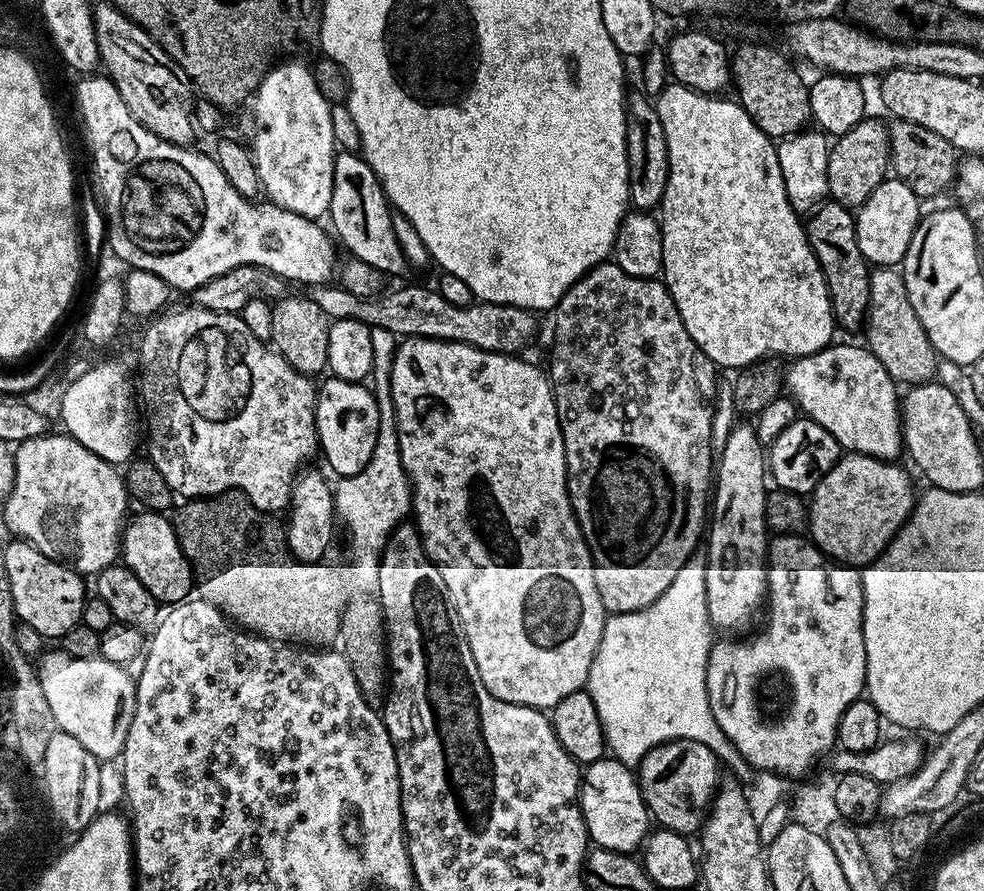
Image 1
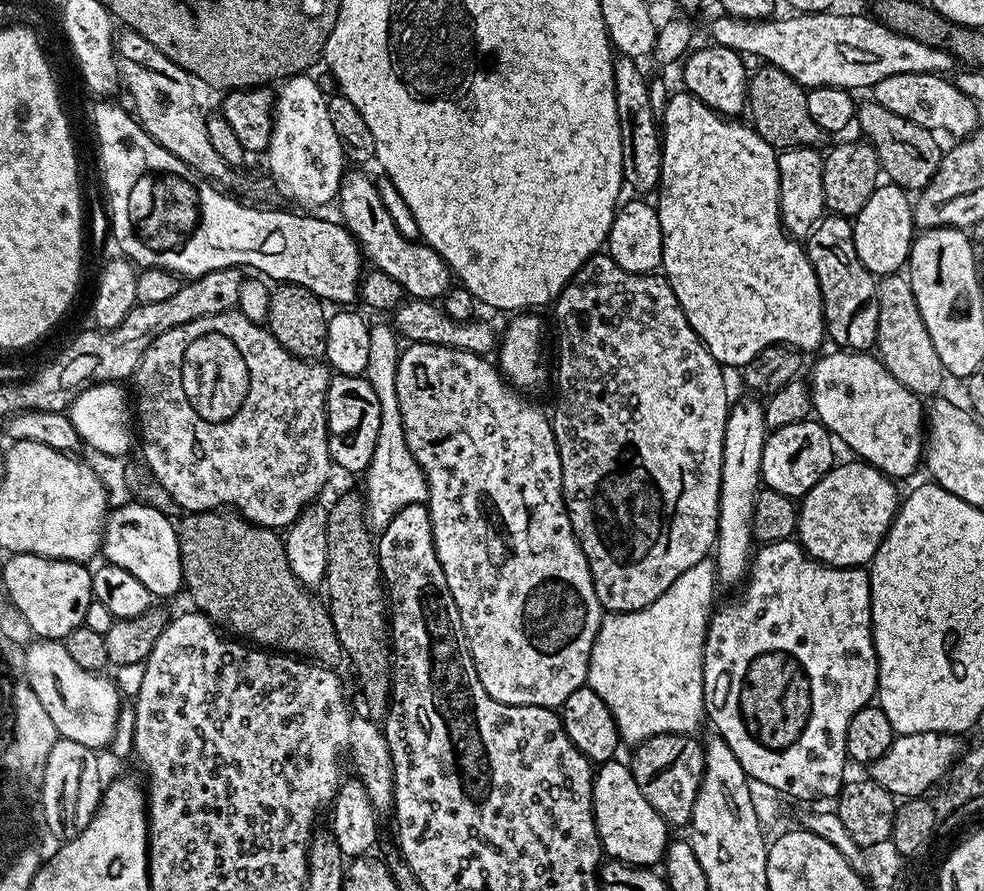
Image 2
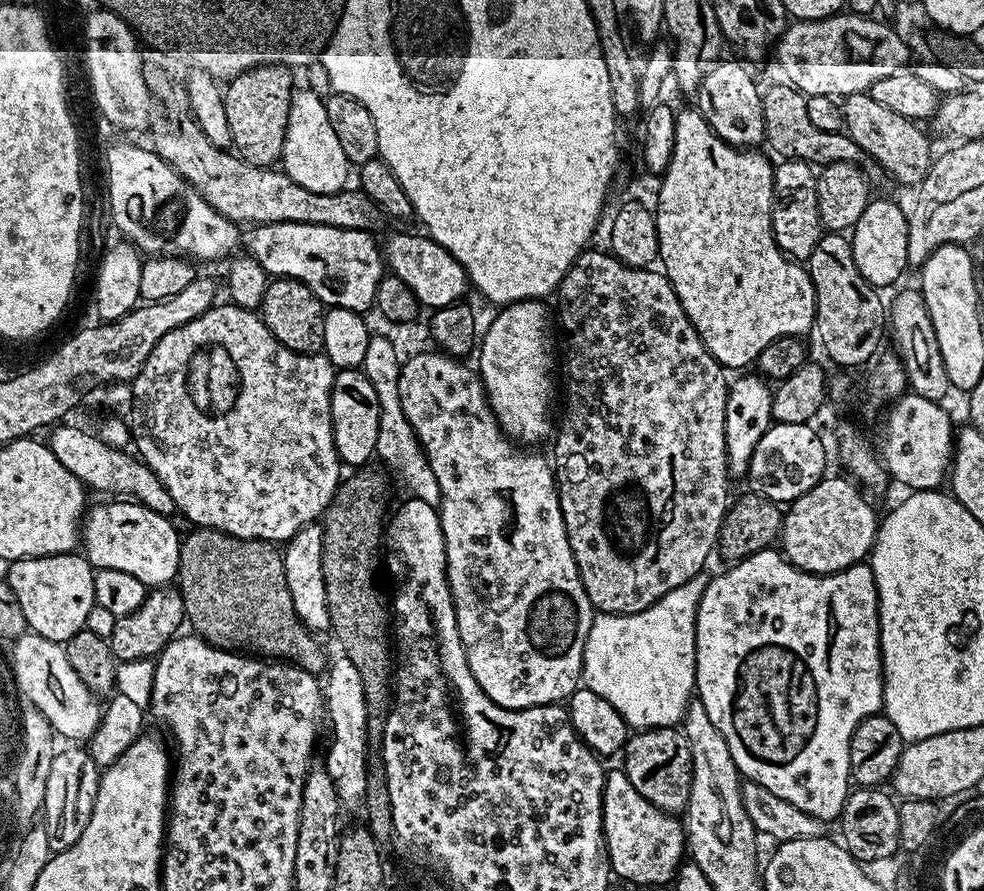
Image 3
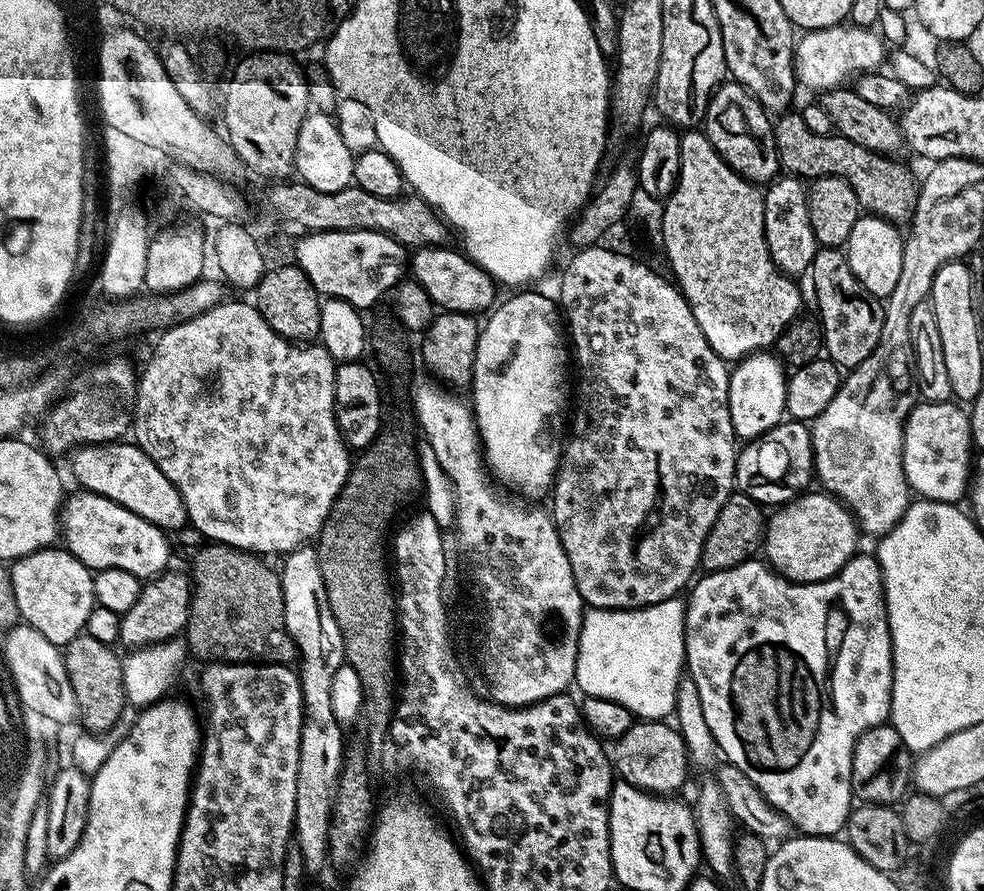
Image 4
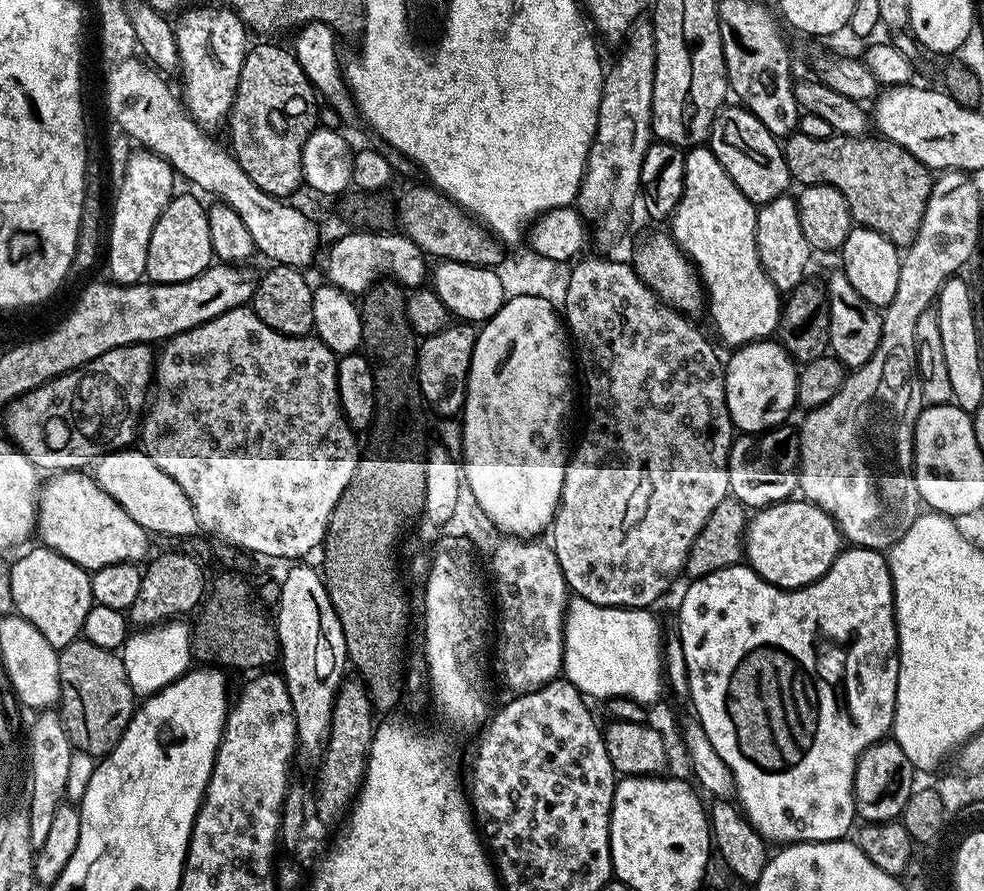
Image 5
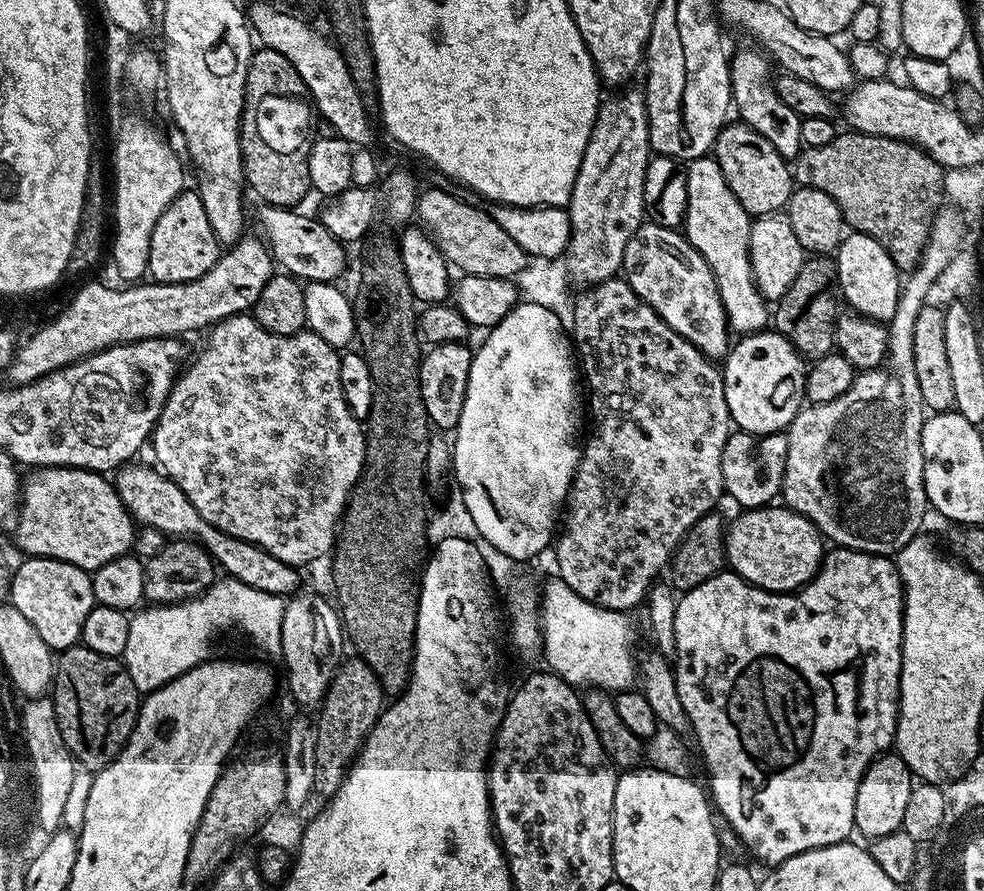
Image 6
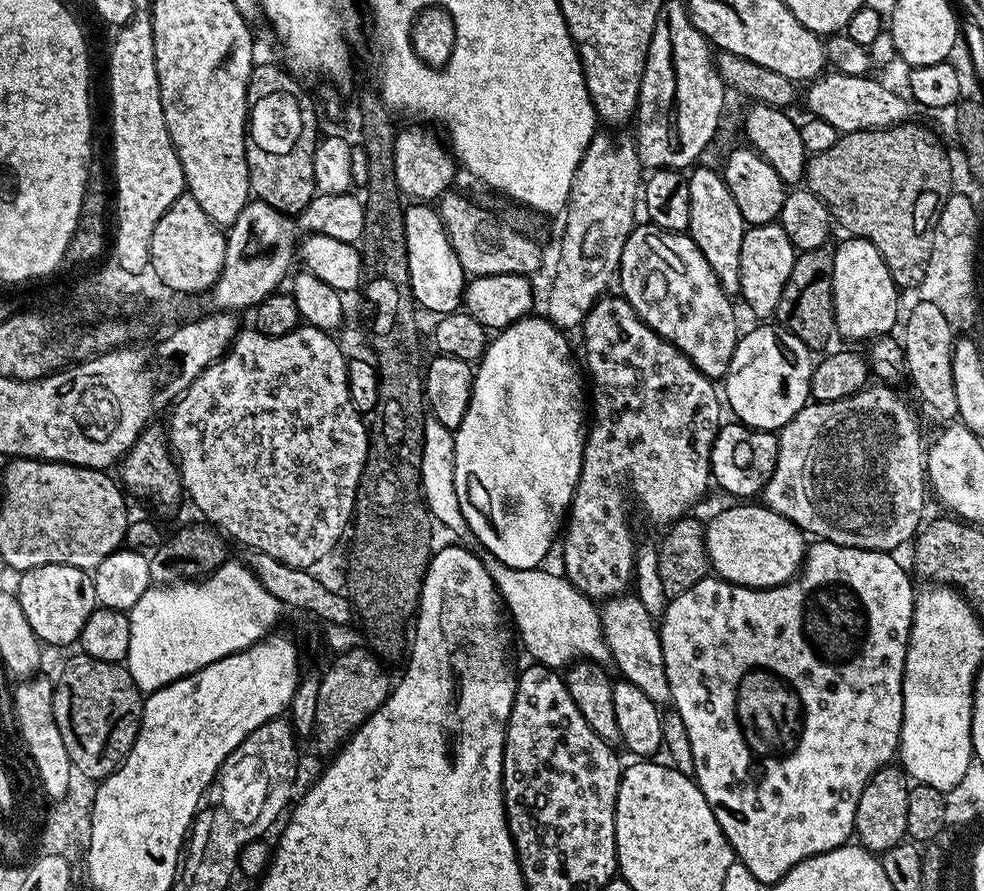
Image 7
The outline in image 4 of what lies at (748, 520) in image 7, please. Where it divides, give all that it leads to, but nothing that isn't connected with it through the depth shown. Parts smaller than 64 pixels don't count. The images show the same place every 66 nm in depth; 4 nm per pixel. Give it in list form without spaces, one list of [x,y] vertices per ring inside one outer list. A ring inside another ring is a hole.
[[[805,491],[787,504],[779,505],[773,511],[776,513],[767,517],[764,530],[763,559],[773,572],[796,584],[818,582],[838,574],[858,552],[858,525],[851,510],[830,492],[812,491]]]

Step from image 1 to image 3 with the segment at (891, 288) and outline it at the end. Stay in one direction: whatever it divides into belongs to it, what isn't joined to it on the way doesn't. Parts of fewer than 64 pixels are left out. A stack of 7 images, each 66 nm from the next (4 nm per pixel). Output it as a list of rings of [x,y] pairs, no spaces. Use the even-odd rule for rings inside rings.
[[[919,287],[904,288],[896,297],[890,300],[890,328],[896,331],[900,339],[899,355],[908,371],[908,388],[922,398],[940,402],[944,395],[950,392],[946,378],[946,366],[942,366],[942,354],[938,350],[938,338],[934,334],[934,322],[930,322],[930,314],[926,310],[924,295]]]

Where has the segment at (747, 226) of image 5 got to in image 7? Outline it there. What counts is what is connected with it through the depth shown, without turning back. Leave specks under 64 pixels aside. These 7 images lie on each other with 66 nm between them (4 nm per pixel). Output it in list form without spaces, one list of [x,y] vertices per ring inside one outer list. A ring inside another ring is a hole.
[[[693,167],[687,177],[690,196],[690,220],[687,231],[698,250],[702,250],[706,262],[710,262],[721,286],[729,294],[736,294],[740,290],[740,255],[746,225],[742,214],[738,214],[738,206],[726,186],[723,175],[717,169],[715,172],[712,168],[700,167]]]

